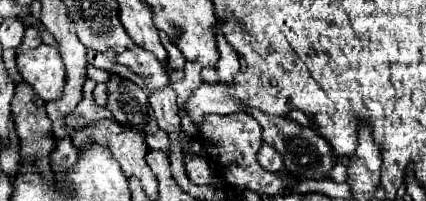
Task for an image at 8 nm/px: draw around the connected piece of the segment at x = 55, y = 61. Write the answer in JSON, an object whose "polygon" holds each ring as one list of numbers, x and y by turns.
{"polygon":[[42,44,38,48,18,52,18,70,46,102,62,96,66,72,58,48]]}

